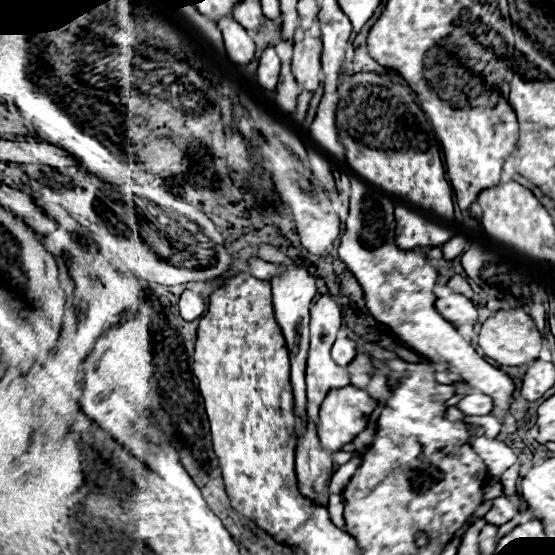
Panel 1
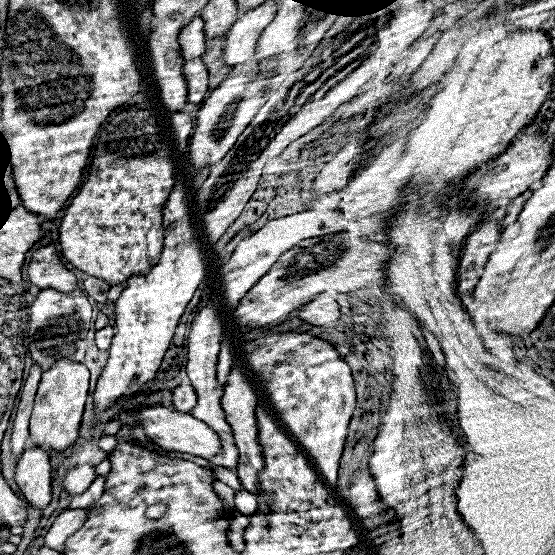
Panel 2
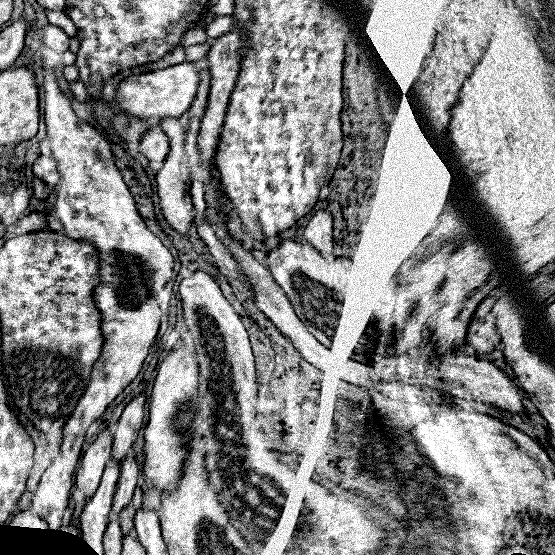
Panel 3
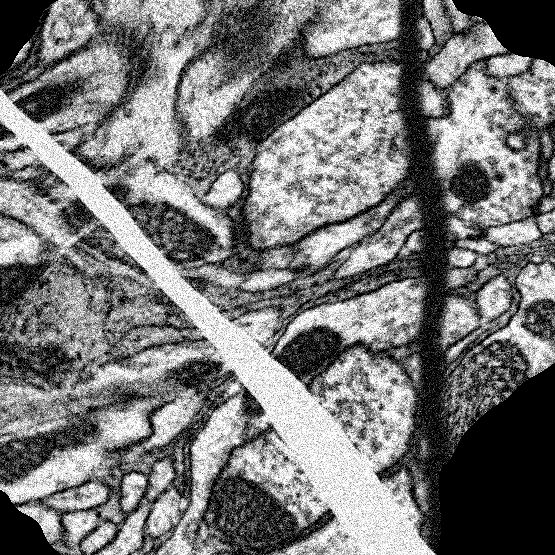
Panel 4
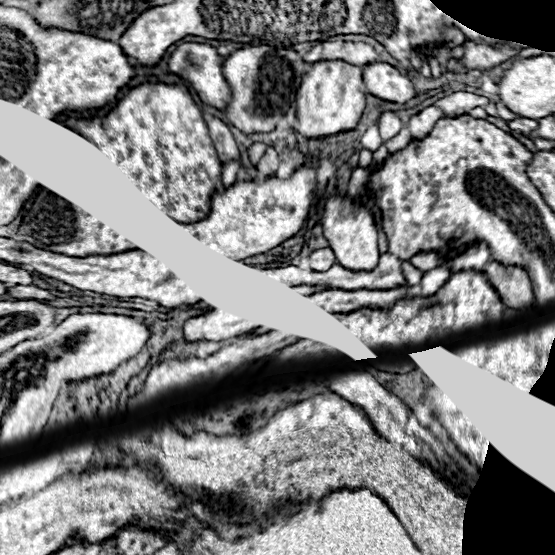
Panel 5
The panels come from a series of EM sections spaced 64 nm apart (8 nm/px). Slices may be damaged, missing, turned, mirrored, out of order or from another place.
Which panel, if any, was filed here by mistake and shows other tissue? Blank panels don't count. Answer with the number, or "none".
none

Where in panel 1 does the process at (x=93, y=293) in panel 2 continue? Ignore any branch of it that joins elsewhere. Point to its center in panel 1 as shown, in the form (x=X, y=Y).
(x=454, y=248)

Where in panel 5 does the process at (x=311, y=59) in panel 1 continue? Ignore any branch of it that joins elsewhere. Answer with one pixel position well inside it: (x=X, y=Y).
(x=14, y=275)

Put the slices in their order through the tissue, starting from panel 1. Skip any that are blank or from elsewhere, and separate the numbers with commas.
1, 4, 3, 2, 5

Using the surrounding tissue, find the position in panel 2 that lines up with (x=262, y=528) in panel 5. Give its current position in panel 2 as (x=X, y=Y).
(x=463, y=401)

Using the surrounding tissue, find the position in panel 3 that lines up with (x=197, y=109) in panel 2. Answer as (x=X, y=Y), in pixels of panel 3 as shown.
(x=135, y=454)

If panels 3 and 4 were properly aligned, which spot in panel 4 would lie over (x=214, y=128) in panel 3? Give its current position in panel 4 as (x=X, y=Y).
(x=399, y=195)

